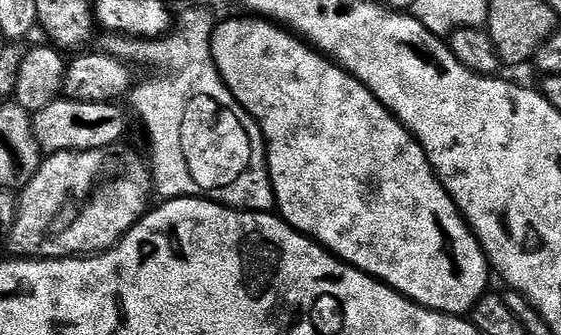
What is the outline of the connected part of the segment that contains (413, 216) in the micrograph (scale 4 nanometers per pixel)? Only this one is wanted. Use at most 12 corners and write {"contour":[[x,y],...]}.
{"contour":[[262,17],[215,68],[282,219],[440,315],[487,256],[357,77]]}

